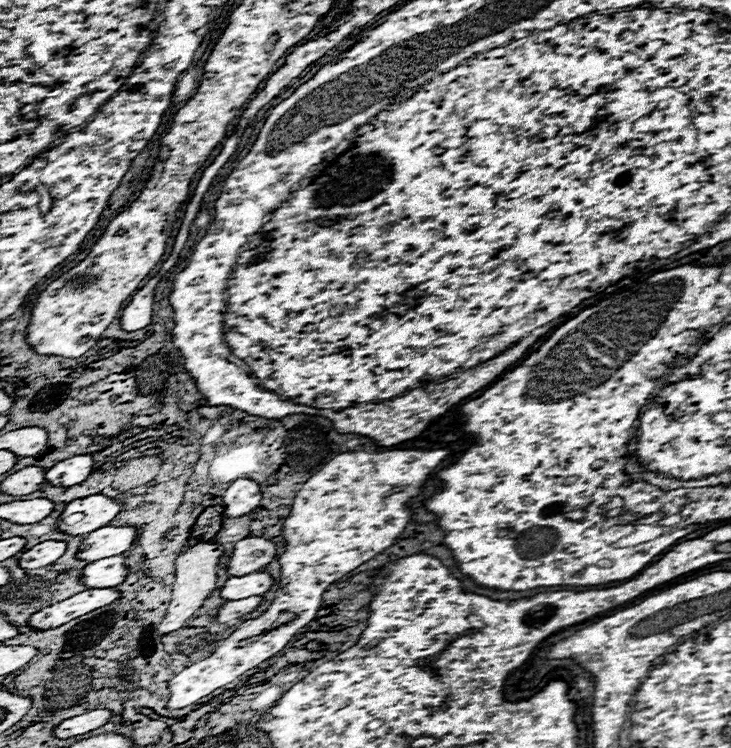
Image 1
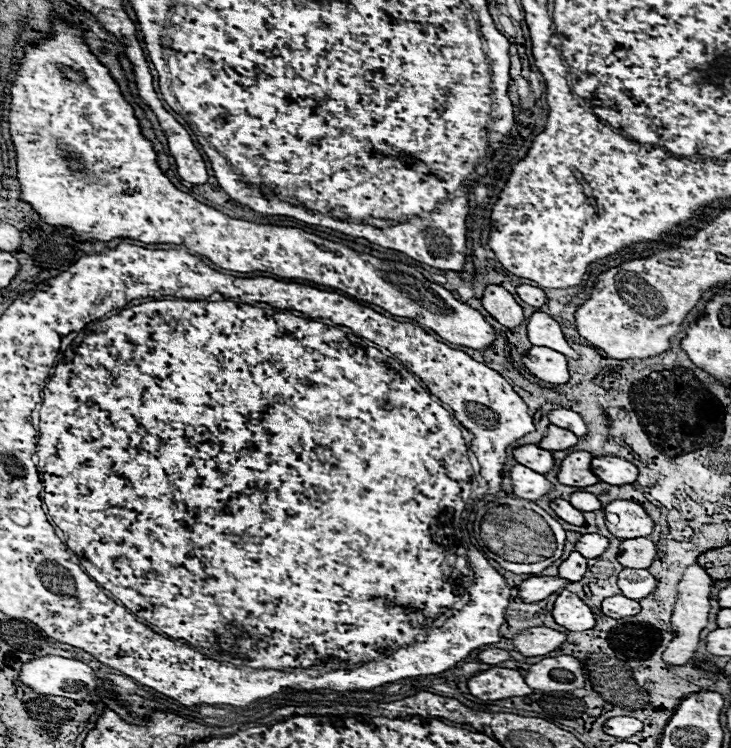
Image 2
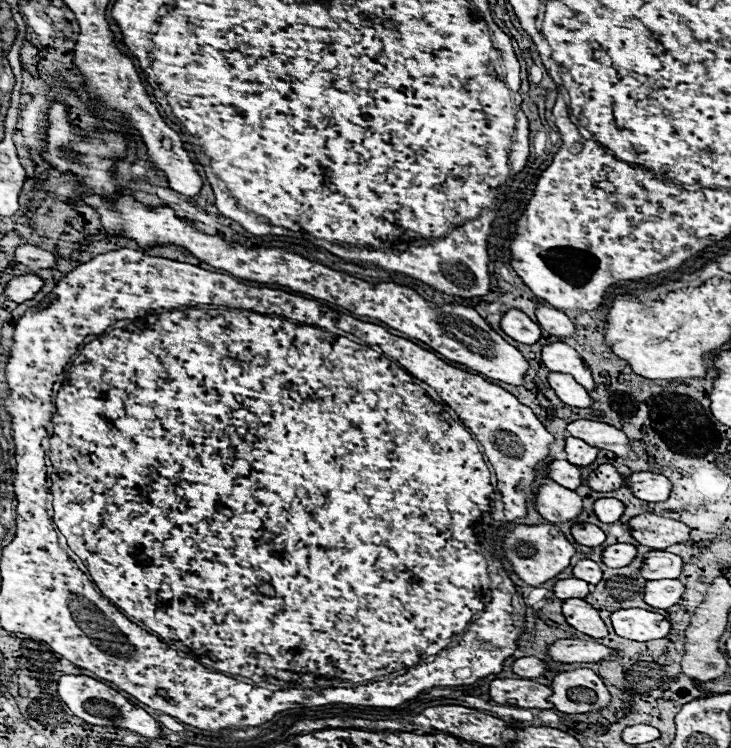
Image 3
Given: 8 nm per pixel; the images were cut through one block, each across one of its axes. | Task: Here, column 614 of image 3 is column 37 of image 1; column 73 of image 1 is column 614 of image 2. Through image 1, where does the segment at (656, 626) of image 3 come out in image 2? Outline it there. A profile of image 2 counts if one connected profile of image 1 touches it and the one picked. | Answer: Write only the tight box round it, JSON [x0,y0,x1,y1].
[602,594,640,620]

